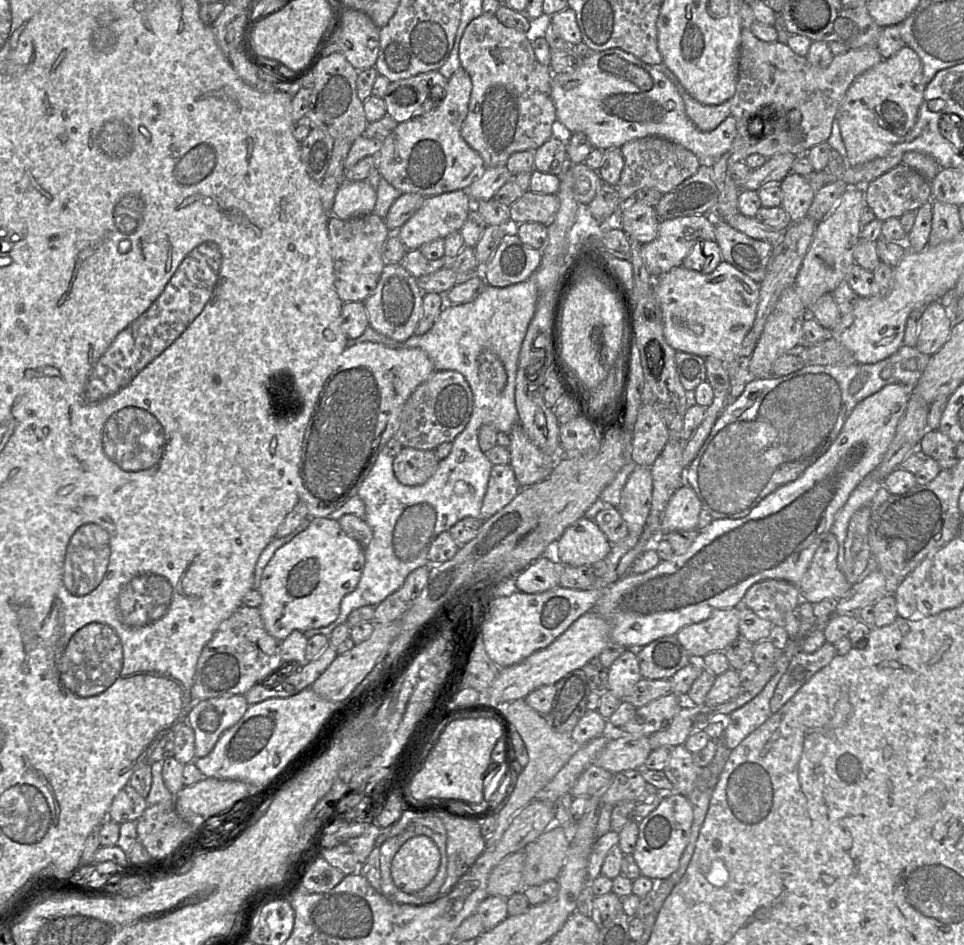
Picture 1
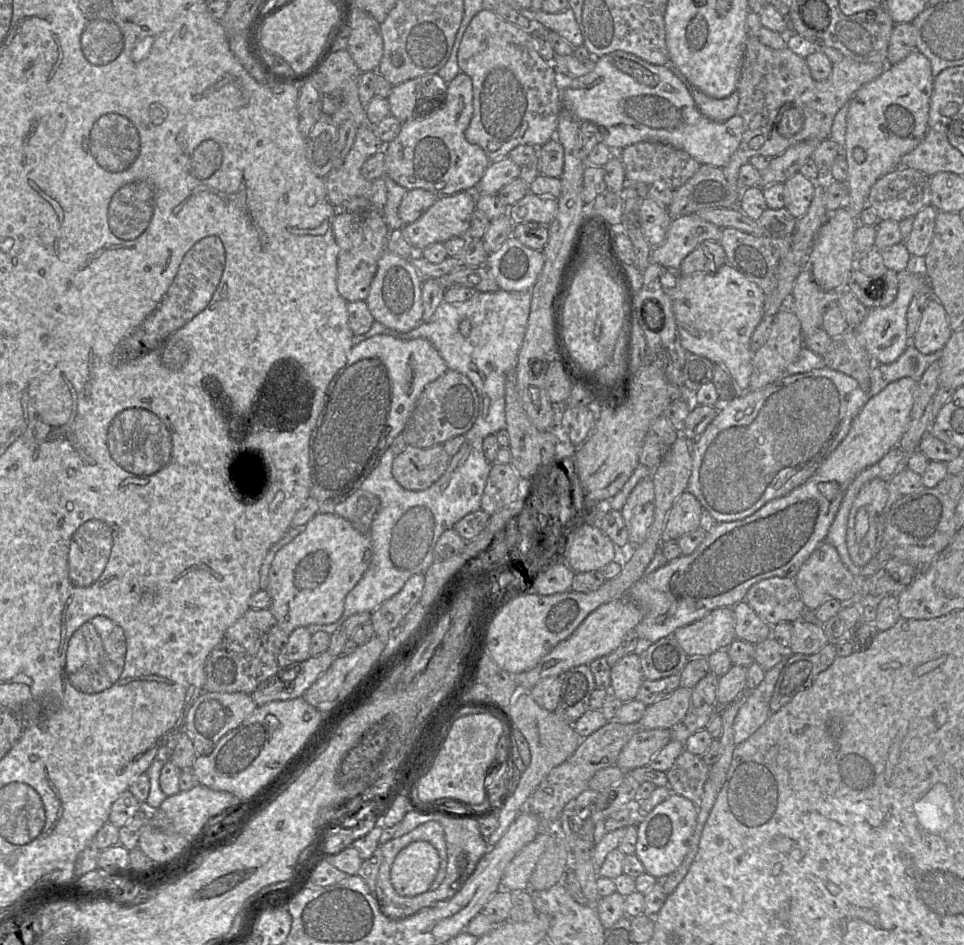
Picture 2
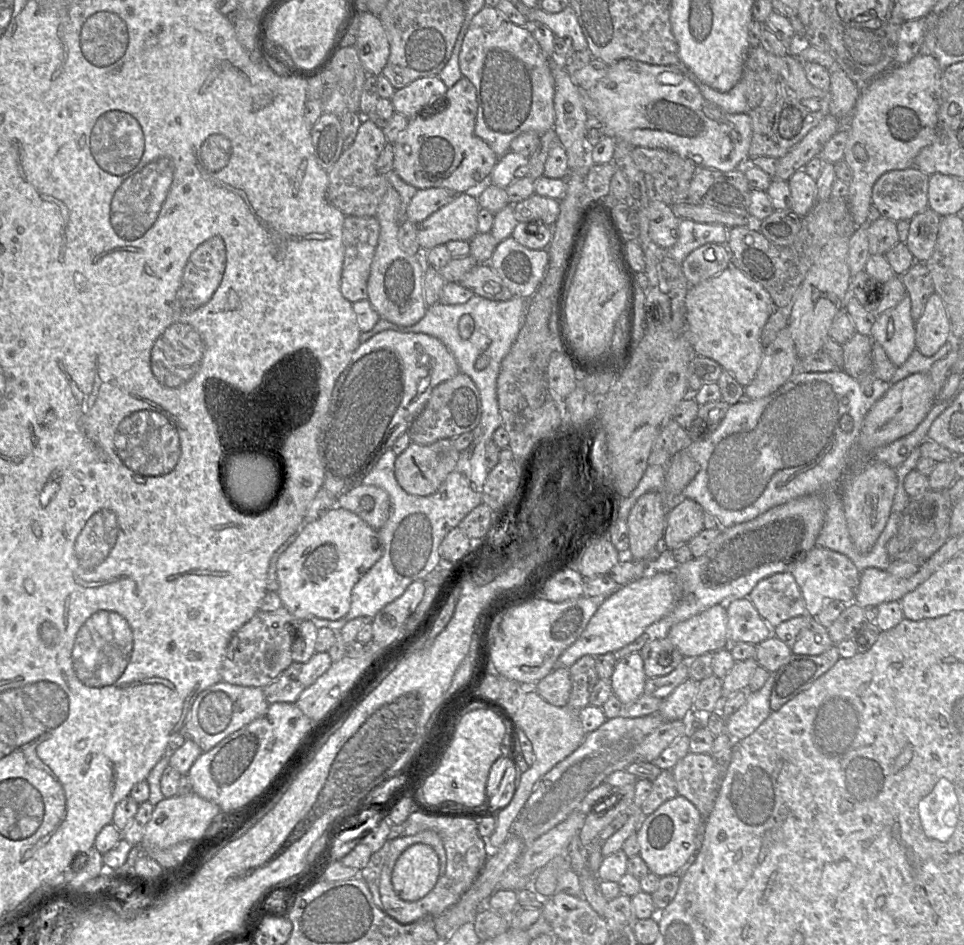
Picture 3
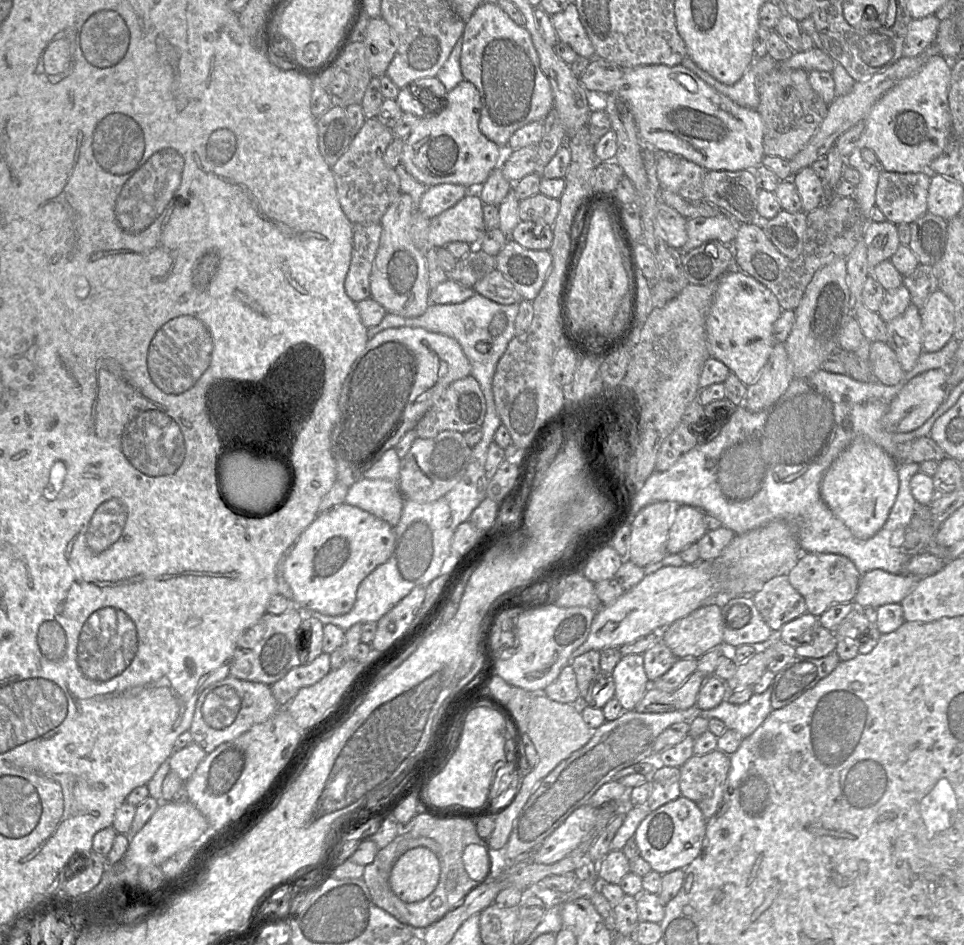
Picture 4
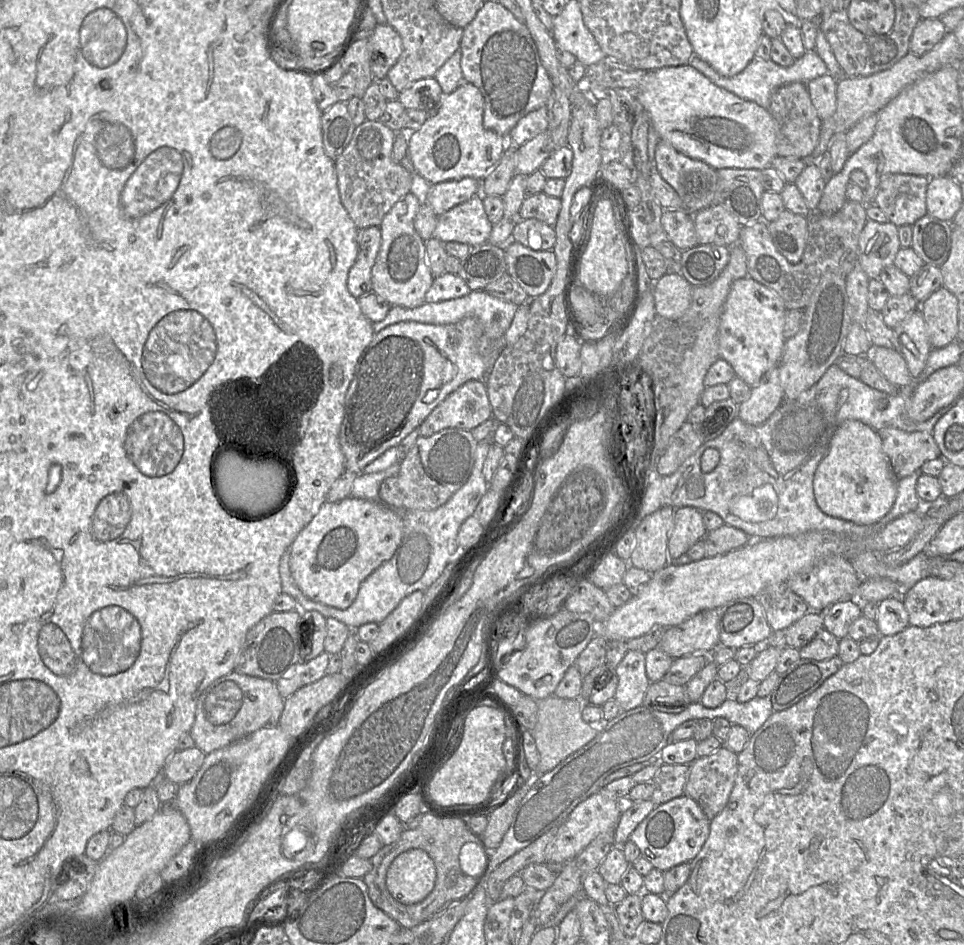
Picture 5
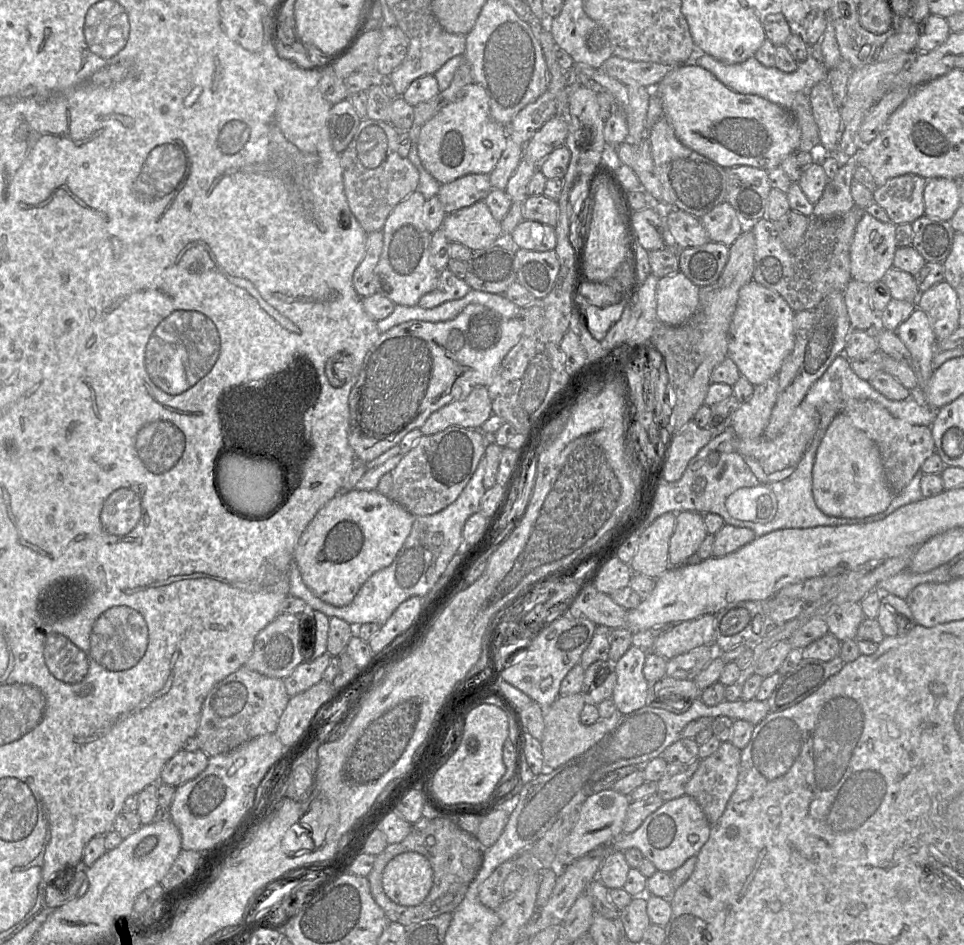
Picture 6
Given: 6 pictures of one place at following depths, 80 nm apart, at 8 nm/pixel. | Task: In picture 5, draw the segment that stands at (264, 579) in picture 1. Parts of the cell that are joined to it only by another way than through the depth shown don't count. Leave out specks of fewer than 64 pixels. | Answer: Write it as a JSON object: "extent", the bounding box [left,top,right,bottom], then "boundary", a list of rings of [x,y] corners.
{"extent":[289,496,403,609],"boundary":[[[349,496],[338,502],[325,502],[289,548],[292,577],[310,600],[337,609],[347,609],[355,600],[360,584],[380,565],[388,561],[400,545],[403,518],[380,501]]]}

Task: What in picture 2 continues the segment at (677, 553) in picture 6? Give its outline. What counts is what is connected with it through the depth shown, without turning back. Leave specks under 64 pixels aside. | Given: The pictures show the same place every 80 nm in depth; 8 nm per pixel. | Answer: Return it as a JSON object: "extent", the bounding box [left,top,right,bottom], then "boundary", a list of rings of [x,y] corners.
{"extent":[662,491,703,543],"boundary":[[[684,491],[673,504],[666,523],[662,543],[678,540],[681,536],[700,528],[703,507],[691,493]]]}

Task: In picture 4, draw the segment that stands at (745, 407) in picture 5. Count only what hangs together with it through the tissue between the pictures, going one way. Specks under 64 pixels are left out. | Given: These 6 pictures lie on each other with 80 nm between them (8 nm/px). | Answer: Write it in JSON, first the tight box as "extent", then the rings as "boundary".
{"extent":[743,343,793,412],"boundary":[[[776,343],[756,381],[747,386],[743,404],[751,412],[760,412],[775,403],[793,379],[793,370],[784,343]]]}

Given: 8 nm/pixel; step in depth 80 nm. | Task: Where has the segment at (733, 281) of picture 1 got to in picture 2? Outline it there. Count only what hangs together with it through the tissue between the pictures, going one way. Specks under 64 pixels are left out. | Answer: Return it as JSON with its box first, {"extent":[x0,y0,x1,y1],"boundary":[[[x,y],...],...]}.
{"extent":[673,263,765,390],"boundary":[[[728,263],[722,265],[715,273],[695,272],[682,275],[678,290],[673,295],[673,312],[681,346],[687,353],[694,353],[723,366],[740,390],[749,390],[754,355],[750,348],[750,339],[763,318],[765,296],[756,283]]]}

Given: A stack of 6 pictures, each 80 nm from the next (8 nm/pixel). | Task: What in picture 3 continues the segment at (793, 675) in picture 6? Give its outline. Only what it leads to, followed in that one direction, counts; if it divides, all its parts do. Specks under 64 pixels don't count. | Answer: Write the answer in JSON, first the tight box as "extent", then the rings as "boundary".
{"extent":[770,645,839,710],"boundary":[[[836,645],[820,655],[791,654],[774,673],[775,681],[770,696],[771,710],[779,710],[785,703],[810,688],[839,658]]]}

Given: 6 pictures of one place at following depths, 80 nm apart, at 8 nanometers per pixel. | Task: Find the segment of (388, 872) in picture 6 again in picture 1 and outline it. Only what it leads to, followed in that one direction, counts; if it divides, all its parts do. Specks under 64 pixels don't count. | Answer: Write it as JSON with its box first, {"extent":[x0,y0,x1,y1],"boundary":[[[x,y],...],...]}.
{"extent":[392,835,440,893],"boundary":[[[425,835],[410,838],[392,860],[394,884],[405,893],[423,890],[436,876],[440,860],[440,851],[431,838]]]}

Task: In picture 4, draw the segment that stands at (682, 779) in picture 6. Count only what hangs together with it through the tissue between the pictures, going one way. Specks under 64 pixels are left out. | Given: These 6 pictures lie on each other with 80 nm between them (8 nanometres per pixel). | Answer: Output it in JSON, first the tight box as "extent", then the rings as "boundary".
{"extent":[645,765,681,811],"boundary":[[[657,765],[650,777],[652,792],[645,803],[650,811],[654,811],[681,796],[680,768]]]}

